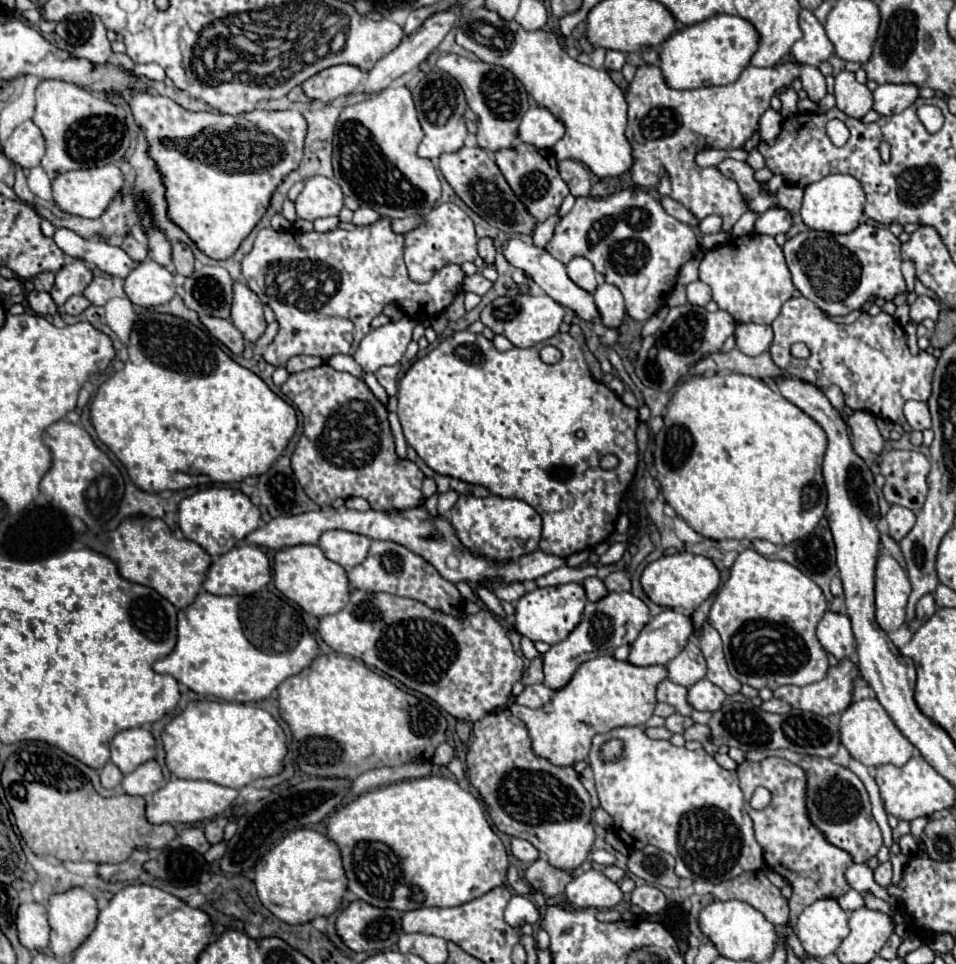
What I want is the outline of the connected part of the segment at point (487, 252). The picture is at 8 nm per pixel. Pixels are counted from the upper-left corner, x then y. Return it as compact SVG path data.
M479 239L479 257L485 261L485 265L493 265L495 247L493 247L491 239Z

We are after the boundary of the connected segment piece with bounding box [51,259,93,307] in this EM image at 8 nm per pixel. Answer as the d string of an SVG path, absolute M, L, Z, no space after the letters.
M73 259L57 273L51 297L61 307L69 297L81 295L91 281L93 281L93 273L87 267L87 263L83 259Z

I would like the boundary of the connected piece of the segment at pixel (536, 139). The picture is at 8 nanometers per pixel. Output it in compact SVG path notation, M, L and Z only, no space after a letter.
M535 107L523 115L519 139L539 149L551 149L565 135L565 125L549 109Z

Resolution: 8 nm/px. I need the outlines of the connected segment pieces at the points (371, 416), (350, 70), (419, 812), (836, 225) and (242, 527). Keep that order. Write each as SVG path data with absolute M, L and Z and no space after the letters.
M319 365L291 373L281 393L303 413L303 435L291 455L291 469L311 501L329 507L335 499L363 497L377 511L411 509L421 503L423 473L415 463L397 457L387 409L363 381Z
M335 65L329 67L311 79L307 79L301 87L303 93L321 105L329 105L339 97L345 97L353 93L363 77L363 71L353 65Z
M427 775L421 779L407 779L401 783L393 783L387 787L379 787L373 791L367 791L363 795L359 795L355 801L351 801L349 805L337 809L329 823L327 823L327 837L337 843L339 851L341 851L341 859L343 859L343 869L347 875L347 889L351 893L355 893L361 901L373 905L373 907L393 907L395 911L413 911L413 909L421 909L421 907L457 907L463 903L469 903L485 893L489 893L495 887L501 887L507 875L507 867L509 867L509 859L507 859L507 851L501 843L501 839L493 833L483 805L477 801L475 795L471 795L469 791L461 789L457 785L457 781L447 779L443 775Z
M827 175L817 183L805 187L801 217L809 229L827 231L827 233L851 233L863 215L865 193L861 183L851 175Z
M223 487L197 491L195 495L179 503L177 513L183 535L195 541L197 545L201 545L211 557L223 555L231 551L235 545L239 545L249 533L253 533L259 527L259 519L261 519L259 509L249 501L247 495L243 495L240 490L223 489Z

